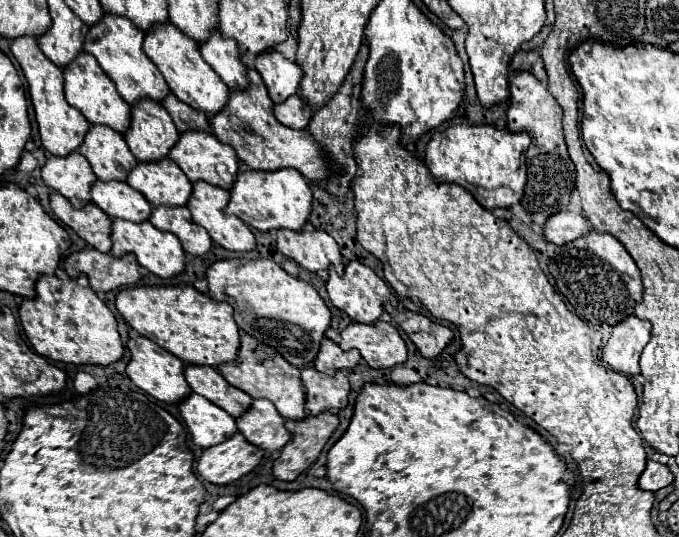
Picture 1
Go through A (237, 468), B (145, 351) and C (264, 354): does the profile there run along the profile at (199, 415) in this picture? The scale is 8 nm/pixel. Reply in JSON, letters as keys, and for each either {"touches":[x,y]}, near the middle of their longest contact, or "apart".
{"A":{"touches":[222,441]},"B":{"touches":[184,399]},"C":"apart"}

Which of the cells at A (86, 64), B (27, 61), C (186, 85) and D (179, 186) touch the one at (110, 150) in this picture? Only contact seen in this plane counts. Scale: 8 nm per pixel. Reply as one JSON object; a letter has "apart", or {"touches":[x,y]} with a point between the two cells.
{"A":{"touches":[108,127]},"B":{"touches":[85,137]},"C":"apart","D":{"touches":[131,170]}}

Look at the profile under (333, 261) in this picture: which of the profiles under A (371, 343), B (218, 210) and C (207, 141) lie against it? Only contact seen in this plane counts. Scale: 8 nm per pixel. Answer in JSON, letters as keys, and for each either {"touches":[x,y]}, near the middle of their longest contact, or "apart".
{"A":"apart","B":"apart","C":"apart"}

